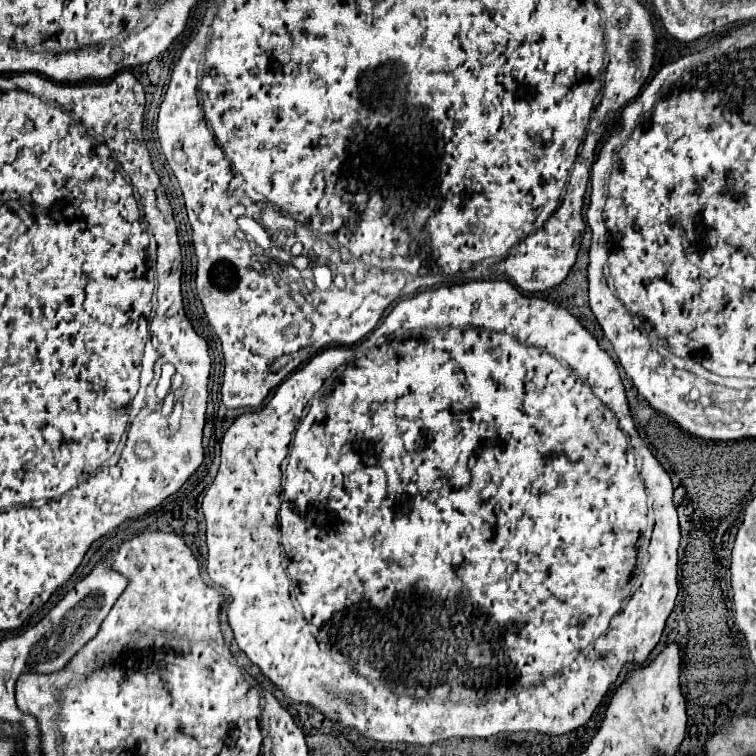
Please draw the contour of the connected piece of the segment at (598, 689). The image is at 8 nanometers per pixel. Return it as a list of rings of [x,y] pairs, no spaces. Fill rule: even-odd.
[[[487,279],[429,289],[401,299],[383,323],[367,335],[363,343],[355,345],[355,349],[325,349],[299,371],[291,373],[261,411],[237,417],[225,431],[221,441],[221,467],[201,509],[206,522],[207,572],[215,585],[229,593],[229,625],[235,633],[235,641],[261,673],[291,701],[311,705],[333,723],[367,739],[379,743],[431,745],[451,737],[491,737],[517,731],[563,735],[583,727],[591,719],[621,669],[625,665],[641,665],[647,661],[649,653],[659,643],[665,619],[675,605],[679,589],[679,523],[671,497],[671,479],[639,437],[629,413],[619,369],[599,347],[597,339],[567,309],[555,307],[545,299],[521,295],[504,279]],[[293,431],[287,479],[281,485],[281,459],[287,455]],[[611,471],[621,473],[617,485],[619,493],[611,491]],[[639,485],[643,489],[647,487],[647,499],[653,497],[655,529],[650,537],[651,545],[647,538],[641,544],[641,533],[649,512],[647,503],[621,505],[621,495],[633,497]],[[635,543],[637,549],[641,545],[640,552],[648,553],[649,549],[649,554],[644,558],[646,565],[642,569],[643,577],[645,569],[645,579],[635,595],[631,595],[631,577],[637,567]],[[615,559],[619,559],[619,575],[615,575]],[[615,583],[619,583],[619,607],[615,607]],[[649,607],[653,607],[657,615],[649,613]],[[573,617],[577,617],[577,625],[571,625]],[[637,617],[639,621],[643,617],[643,625],[637,625]],[[325,619],[329,619],[329,635],[323,629]]]

